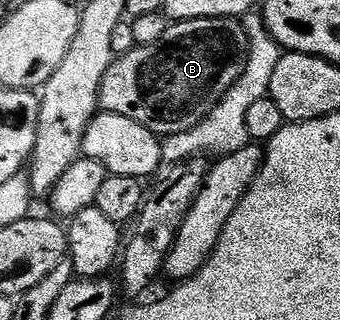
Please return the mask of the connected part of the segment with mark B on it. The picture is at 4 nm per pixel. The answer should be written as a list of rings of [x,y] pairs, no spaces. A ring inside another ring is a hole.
[[[231,16],[179,20],[170,23],[167,34],[151,46],[136,46],[130,52],[118,55],[112,66],[103,74],[99,90],[99,108],[102,112],[123,114],[139,126],[147,126],[158,138],[187,132],[203,123],[206,116],[220,102],[243,74],[249,56],[250,38],[244,32],[240,19]]]

